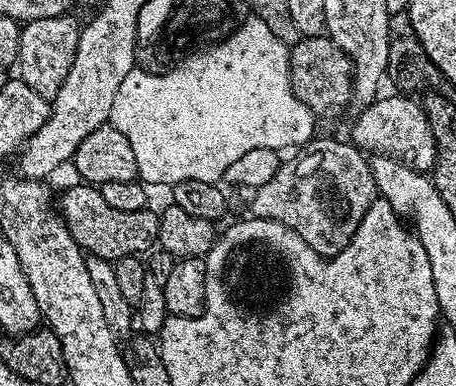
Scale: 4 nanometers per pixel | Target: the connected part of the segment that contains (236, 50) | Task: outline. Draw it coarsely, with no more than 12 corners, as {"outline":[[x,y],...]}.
{"outline":[[252,21],[109,122],[140,181],[217,184],[314,137],[289,51]]}

